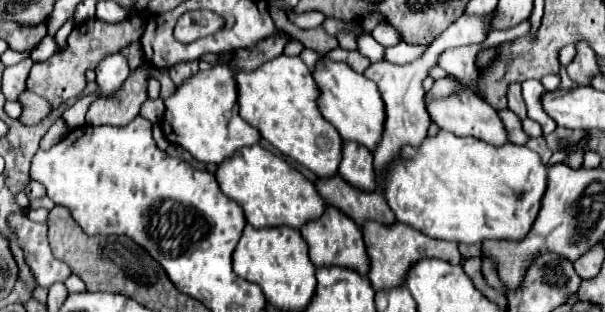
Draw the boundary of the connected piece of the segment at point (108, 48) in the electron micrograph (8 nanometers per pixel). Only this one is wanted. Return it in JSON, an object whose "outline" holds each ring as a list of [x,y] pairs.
{"outline":[[[132,16],[118,24],[108,24],[98,18],[90,18],[84,24],[76,24],[72,34],[68,36],[66,48],[62,52],[54,54],[52,58],[48,58],[44,62],[36,62],[32,66],[28,80],[26,80],[26,88],[30,92],[46,98],[50,102],[52,110],[56,110],[62,102],[66,102],[68,98],[76,98],[86,88],[86,70],[96,68],[104,56],[120,52],[122,48],[130,46],[132,42],[138,42],[142,32],[144,32],[144,20],[140,16]]]}

